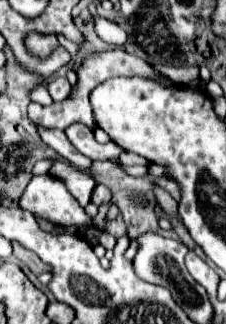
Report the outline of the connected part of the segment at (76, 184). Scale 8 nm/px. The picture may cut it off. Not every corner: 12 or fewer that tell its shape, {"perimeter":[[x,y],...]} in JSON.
{"perimeter":[[55,161],[49,173],[67,185],[85,207],[97,181],[65,161]]}

